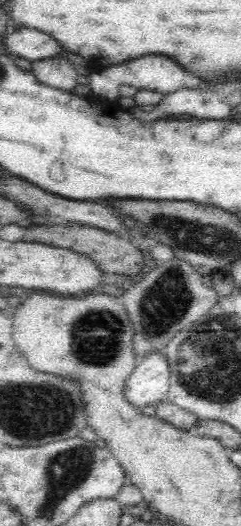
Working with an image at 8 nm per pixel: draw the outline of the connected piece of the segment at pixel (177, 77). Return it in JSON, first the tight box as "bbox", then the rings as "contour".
{"bbox":[88,55,186,101],"contour":[[[148,55],[122,64],[109,66],[103,71],[93,72],[88,76],[88,85],[92,88],[95,95],[109,101],[115,101],[119,98],[118,88],[121,84],[135,86],[138,92],[147,90],[167,96],[182,90],[185,75],[186,71],[173,59],[163,55]]]}

